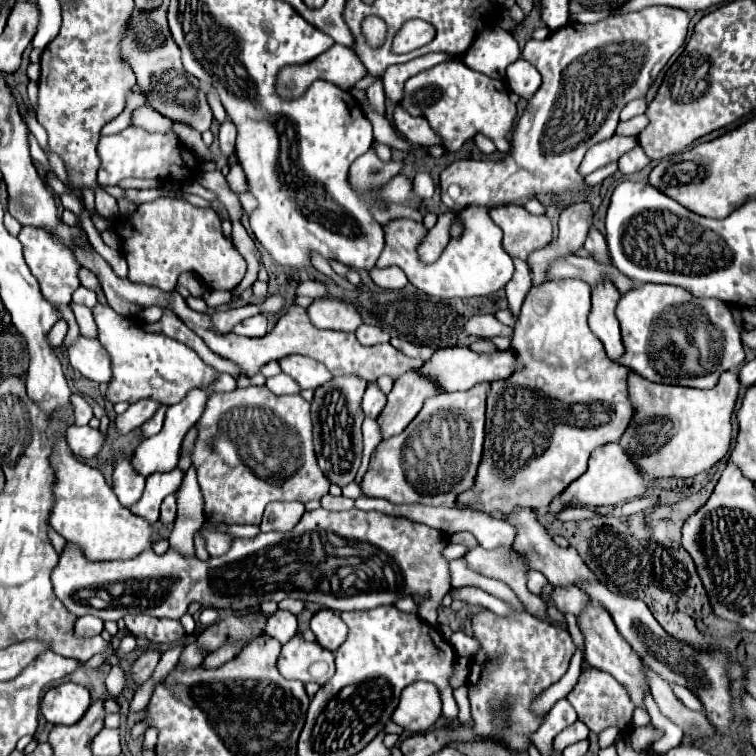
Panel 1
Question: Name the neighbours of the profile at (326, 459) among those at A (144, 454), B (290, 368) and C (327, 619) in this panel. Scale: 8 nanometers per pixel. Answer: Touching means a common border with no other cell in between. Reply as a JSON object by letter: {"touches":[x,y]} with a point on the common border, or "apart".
{"A":"apart","B":{"touches":[323,384]},"C":"apart"}

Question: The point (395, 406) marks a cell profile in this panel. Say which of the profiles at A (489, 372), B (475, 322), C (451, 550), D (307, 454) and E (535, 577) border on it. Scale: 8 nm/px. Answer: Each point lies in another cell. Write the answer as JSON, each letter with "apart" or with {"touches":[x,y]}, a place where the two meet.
{"A":{"touches":[429,379]},"B":"apart","C":"apart","D":"apart","E":"apart"}

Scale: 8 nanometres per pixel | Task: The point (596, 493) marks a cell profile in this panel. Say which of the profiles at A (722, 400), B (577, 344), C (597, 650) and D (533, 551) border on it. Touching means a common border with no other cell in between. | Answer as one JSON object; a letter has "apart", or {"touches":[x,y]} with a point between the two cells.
{"A":{"touches":[634,462]},"B":{"touches":[587,465]},"C":"apart","D":"apart"}

